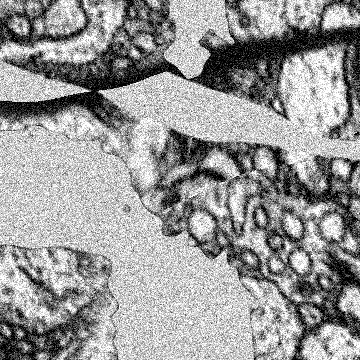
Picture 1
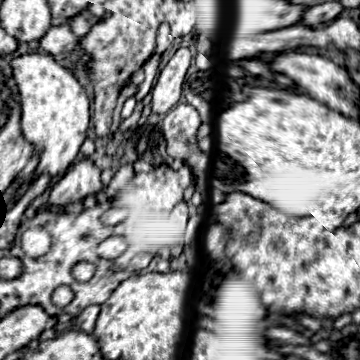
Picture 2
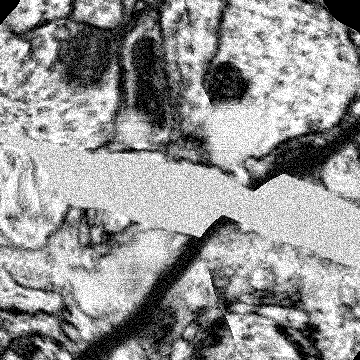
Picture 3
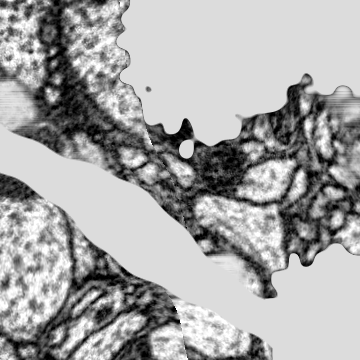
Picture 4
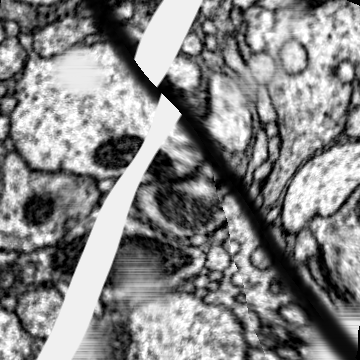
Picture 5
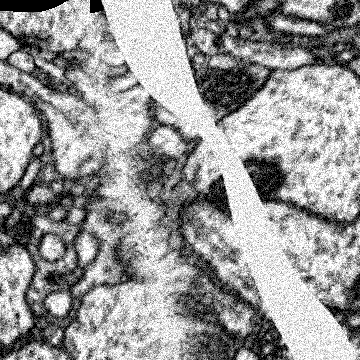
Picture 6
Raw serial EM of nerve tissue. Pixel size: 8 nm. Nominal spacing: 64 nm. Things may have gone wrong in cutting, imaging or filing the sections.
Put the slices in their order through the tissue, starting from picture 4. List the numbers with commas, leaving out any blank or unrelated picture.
4, 6, 3, 1, 2, 5

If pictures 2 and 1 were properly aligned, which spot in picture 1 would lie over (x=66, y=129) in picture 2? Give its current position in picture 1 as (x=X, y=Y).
(x=302, y=101)

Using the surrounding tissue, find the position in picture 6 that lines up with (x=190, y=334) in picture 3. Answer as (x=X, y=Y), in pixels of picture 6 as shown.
(x=72, y=87)

